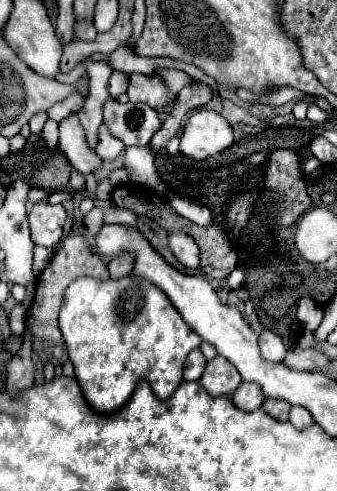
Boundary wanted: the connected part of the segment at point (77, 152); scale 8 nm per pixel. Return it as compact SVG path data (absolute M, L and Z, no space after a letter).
M76 115L66 117L64 121L60 121L60 139L58 139L58 149L60 153L68 159L68 163L82 175L90 175L94 173L102 161L100 157L96 157L84 139L84 131L80 127L80 121Z

